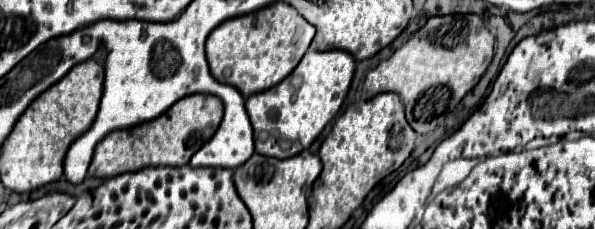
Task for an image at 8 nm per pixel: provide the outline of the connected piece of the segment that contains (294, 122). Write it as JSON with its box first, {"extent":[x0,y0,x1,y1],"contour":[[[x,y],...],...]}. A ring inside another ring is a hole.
{"extent":[245,49,355,159],"contour":[[[309,49],[293,73],[273,89],[251,95],[245,101],[247,115],[255,133],[255,151],[259,155],[287,159],[305,151],[337,115],[349,91],[355,71],[355,59],[345,51],[313,51]]]}

